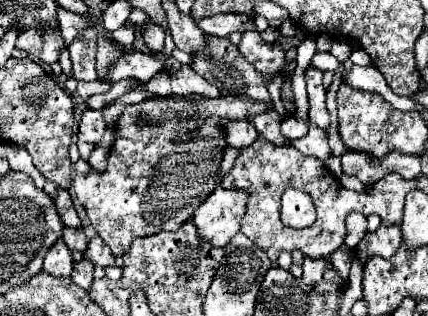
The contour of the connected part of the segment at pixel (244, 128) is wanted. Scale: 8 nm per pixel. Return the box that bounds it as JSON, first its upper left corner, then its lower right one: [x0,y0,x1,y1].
[226,120,260,148]

